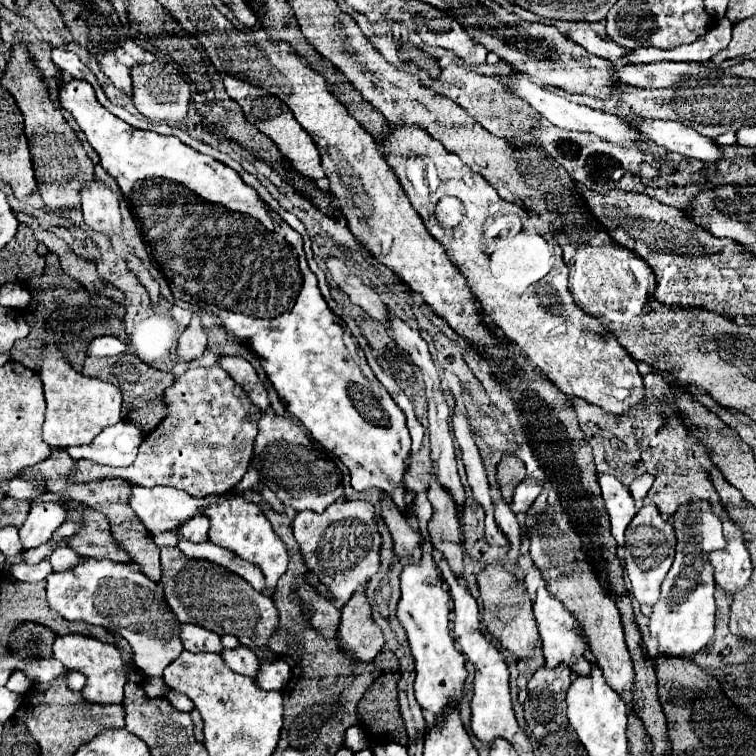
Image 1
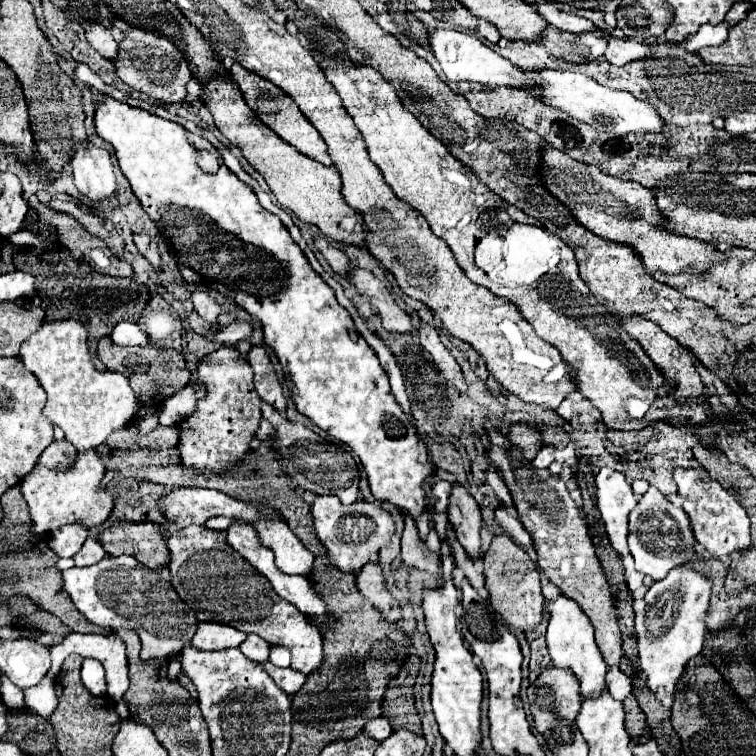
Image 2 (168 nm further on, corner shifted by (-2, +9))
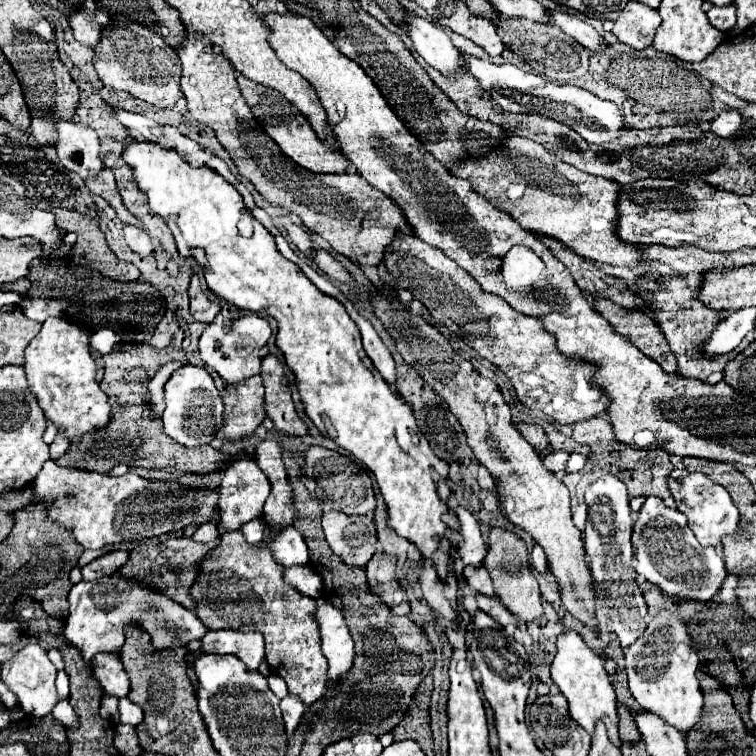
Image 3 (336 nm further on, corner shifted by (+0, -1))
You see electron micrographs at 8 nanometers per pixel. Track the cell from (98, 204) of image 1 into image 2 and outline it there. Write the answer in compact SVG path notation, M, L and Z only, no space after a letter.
M91 142L79 144L71 156L71 168L75 186L89 200L103 200L115 194L117 184L107 148L95 146Z

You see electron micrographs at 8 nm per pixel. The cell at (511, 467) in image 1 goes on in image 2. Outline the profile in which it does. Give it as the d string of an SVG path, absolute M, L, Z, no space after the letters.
M513 422L509 426L509 438L513 440L513 444L519 444L519 448L523 450L523 456L527 460L533 460L535 454L541 450L543 440L541 440L541 432L533 426L529 426L527 422Z

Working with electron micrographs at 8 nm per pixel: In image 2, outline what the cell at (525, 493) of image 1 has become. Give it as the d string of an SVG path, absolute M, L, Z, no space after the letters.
M543 446L539 450L539 454L533 458L533 466L535 468L547 468L555 458L553 458L553 452L555 452L555 446Z

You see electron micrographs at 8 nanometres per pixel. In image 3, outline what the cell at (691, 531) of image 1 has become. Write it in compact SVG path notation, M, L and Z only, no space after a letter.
M659 610L649 622L647 630L643 632L643 638L637 638L637 642L631 644L631 650L625 650L625 670L629 676L629 690L633 698L639 702L641 708L651 710L653 714L657 714L659 718L663 718L667 724L675 726L683 734L697 724L703 708L703 694L695 676L697 668L699 668L697 650L693 648L689 628L681 620L677 610Z

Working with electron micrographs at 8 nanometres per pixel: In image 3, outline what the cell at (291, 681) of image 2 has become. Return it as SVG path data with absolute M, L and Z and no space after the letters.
M287 694L281 700L281 712L283 712L283 720L285 720L285 732L287 736L293 736L303 712L305 712L305 704L299 702L299 698L295 698L295 694Z

